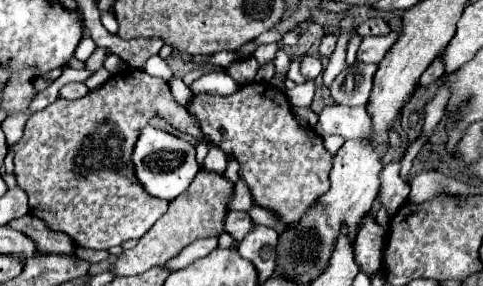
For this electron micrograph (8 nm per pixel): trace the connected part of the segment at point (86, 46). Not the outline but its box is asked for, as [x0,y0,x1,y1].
[74,37,96,61]

